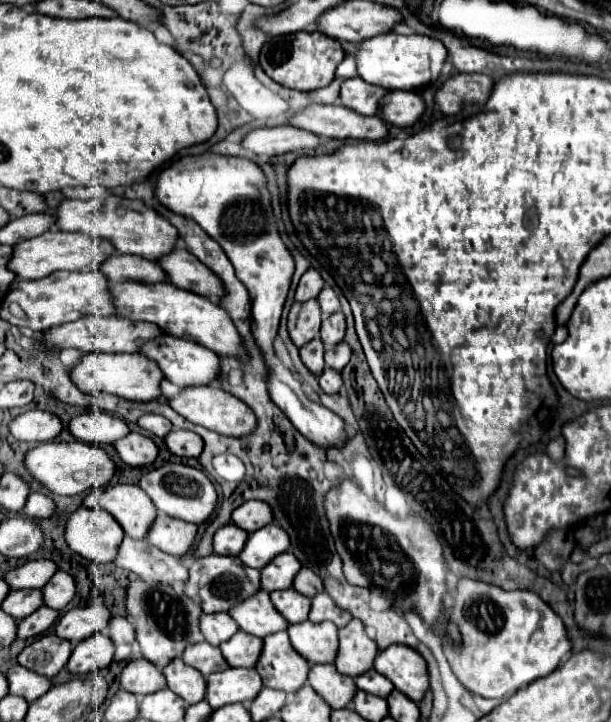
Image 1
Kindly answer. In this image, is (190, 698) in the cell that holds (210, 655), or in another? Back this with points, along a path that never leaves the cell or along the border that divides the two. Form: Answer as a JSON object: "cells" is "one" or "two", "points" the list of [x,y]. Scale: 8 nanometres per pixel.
{"cells":"two","points":[[182,657],[182,659],[185,661],[185,664],[193,666],[193,668],[199,670],[199,672],[201,672],[203,676],[207,677]]}

